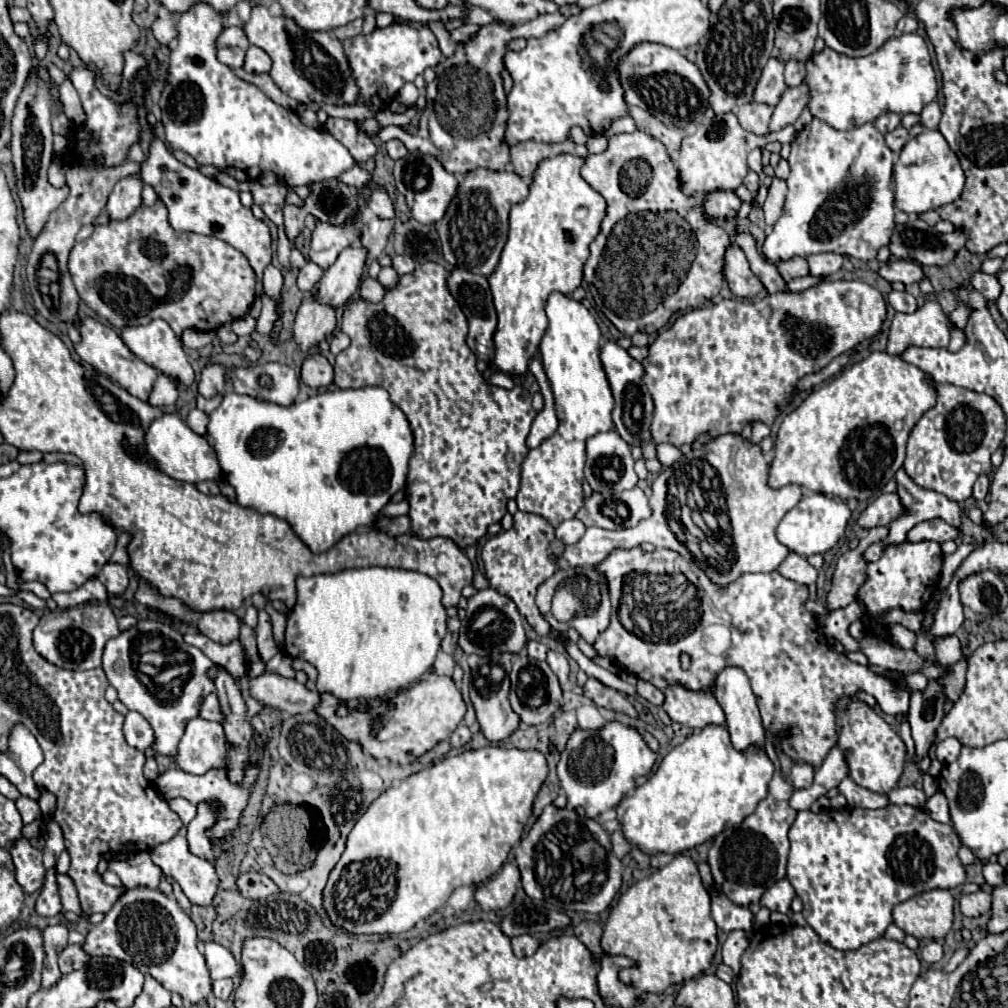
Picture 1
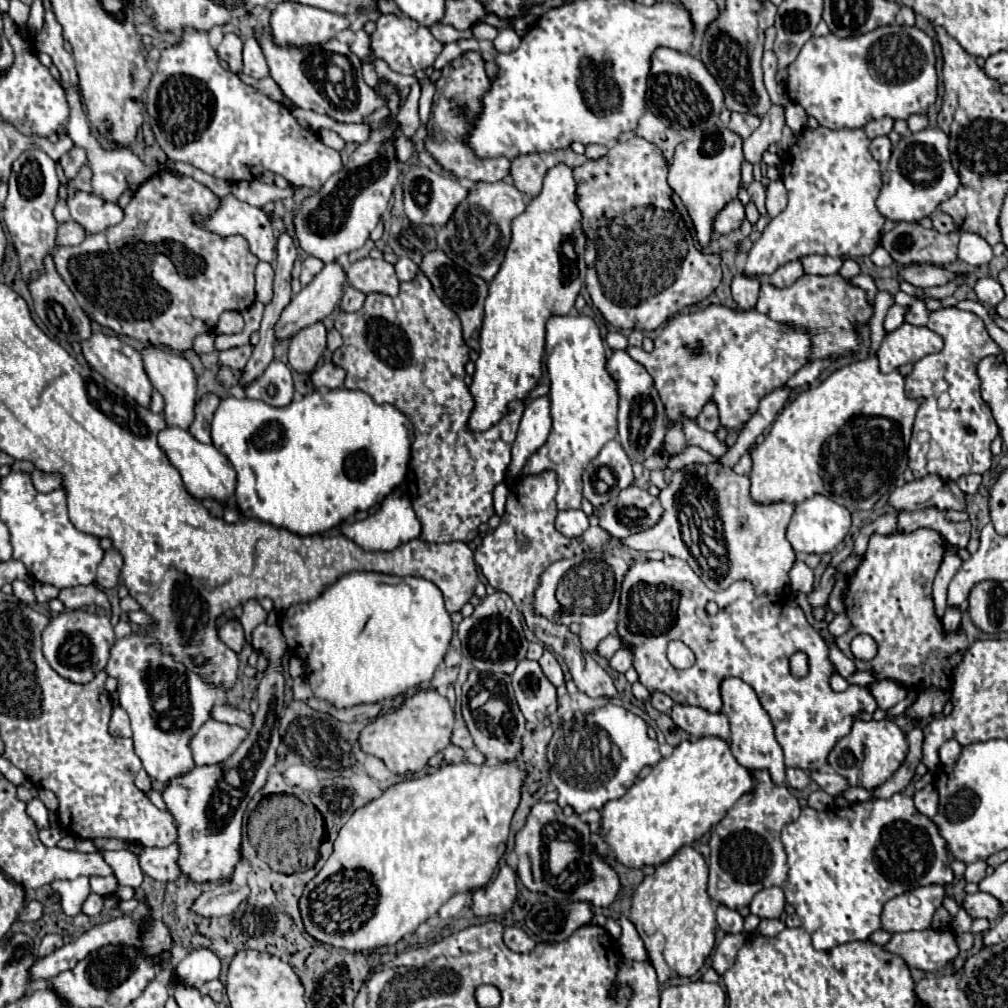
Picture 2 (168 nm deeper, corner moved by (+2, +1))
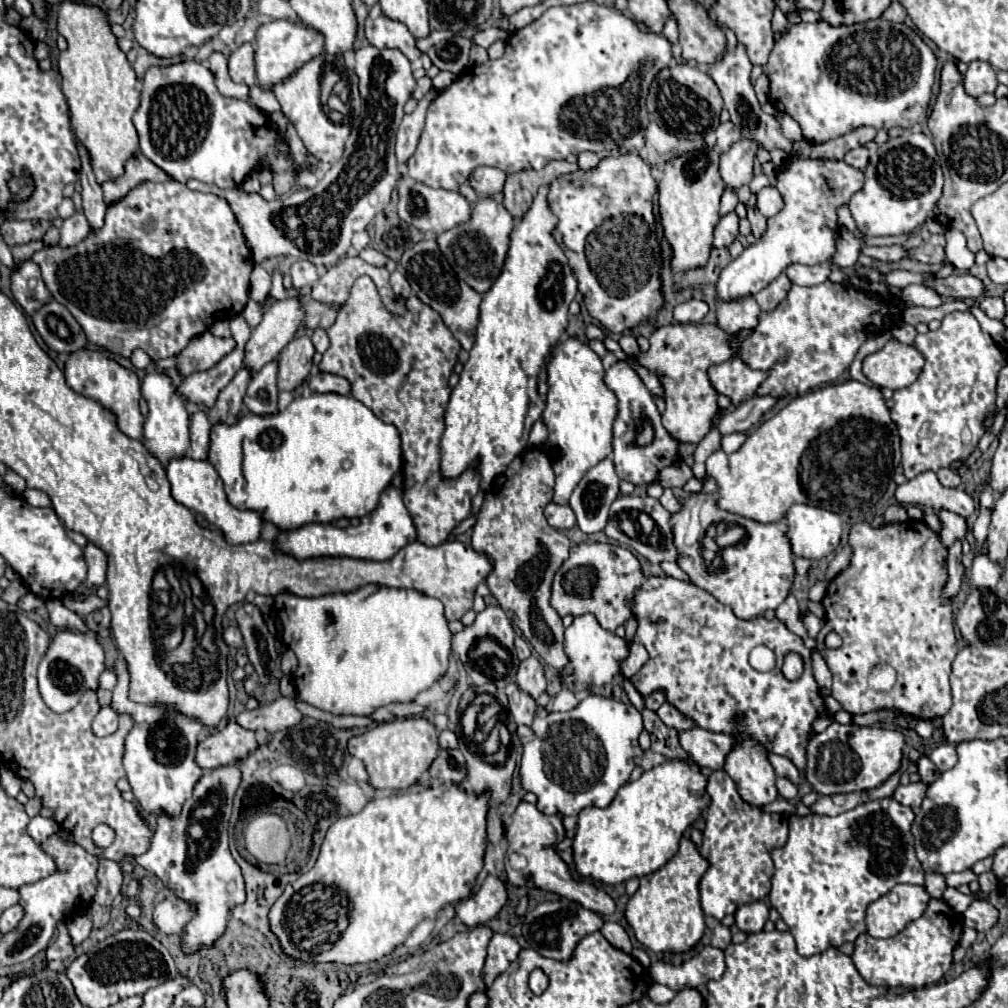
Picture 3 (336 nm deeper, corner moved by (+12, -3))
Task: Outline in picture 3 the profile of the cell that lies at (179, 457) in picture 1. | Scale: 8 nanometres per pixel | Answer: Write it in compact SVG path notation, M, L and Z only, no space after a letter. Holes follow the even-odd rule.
M187 456L171 460L167 466L167 478L171 482L171 494L175 496L175 500L179 500L189 510L203 514L211 524L223 530L223 536L229 544L245 544L259 540L263 530L263 518L253 510L239 510L227 502L223 482L207 460L193 460Z

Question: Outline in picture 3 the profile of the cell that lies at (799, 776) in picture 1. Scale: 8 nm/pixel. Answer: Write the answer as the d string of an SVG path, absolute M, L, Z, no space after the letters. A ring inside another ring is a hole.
M777 778L777 790L779 790L779 796L785 798L785 800L793 800L797 796L795 784L787 778Z

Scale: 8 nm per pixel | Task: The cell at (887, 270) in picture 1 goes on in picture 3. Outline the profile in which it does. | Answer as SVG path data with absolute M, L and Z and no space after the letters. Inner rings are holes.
M951 274L951 276L943 278L943 280L937 280L933 276L933 278L929 278L925 282L925 286L933 288L941 296L951 296L951 298L959 298L959 300L979 298L985 292L985 284L979 278L971 276L971 274L963 274L963 276Z

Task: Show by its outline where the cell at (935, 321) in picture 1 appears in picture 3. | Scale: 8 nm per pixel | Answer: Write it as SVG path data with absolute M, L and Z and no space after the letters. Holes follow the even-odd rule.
M891 338L879 352L863 360L863 374L879 388L905 388L913 384L923 368L923 356L907 344Z

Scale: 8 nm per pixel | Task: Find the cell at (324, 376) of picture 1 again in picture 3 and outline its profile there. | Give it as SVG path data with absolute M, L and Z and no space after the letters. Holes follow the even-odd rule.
M319 372L317 376L313 376L309 380L309 388L313 392L337 392L337 394L349 394L351 392L351 384L347 378L327 374L327 372Z

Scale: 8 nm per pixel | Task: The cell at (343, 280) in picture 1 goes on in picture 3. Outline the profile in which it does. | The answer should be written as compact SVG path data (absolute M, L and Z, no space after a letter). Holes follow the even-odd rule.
M299 298L277 300L265 314L249 342L245 344L243 366L255 374L295 338L303 322L303 306Z

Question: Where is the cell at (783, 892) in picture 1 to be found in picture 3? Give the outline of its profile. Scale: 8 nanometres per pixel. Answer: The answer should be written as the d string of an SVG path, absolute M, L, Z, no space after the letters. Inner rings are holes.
M749 902L749 904L743 904L737 912L735 912L735 924L739 926L741 932L761 932L765 922L767 922L767 916L769 916L769 908L765 902Z

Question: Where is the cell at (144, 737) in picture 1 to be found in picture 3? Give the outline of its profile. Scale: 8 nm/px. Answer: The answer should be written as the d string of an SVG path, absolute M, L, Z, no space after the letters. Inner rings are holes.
M101 708L93 720L95 736L107 736L117 730L117 712L113 708Z

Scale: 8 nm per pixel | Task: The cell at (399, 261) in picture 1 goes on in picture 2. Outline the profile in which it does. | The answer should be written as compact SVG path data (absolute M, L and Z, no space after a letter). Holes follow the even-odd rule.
M407 256L399 258L397 264L395 264L395 272L397 272L397 278L399 278L401 282L411 280L411 278L417 274L417 270L419 270L419 266L417 266L413 260L409 260Z

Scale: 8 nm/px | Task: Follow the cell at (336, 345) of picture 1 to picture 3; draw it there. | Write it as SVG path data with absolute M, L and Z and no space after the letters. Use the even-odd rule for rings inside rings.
M317 328L317 330L313 332L311 342L313 342L313 346L315 346L315 350L317 350L319 354L323 354L323 352L329 348L329 338L327 338L327 332L325 332L325 330L321 330L321 328Z

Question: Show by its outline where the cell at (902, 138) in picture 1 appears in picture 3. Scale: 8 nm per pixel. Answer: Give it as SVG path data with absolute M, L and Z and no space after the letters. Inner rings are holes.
M859 146L859 148L851 150L851 152L847 152L847 156L845 156L843 160L845 160L849 166L853 166L853 168L863 170L863 168L867 166L867 162L869 162L869 152L867 152L867 148Z

